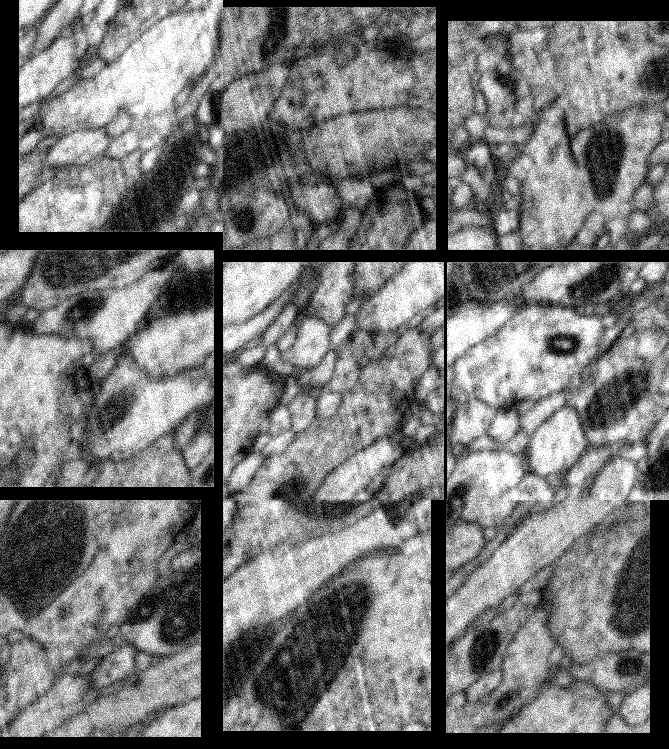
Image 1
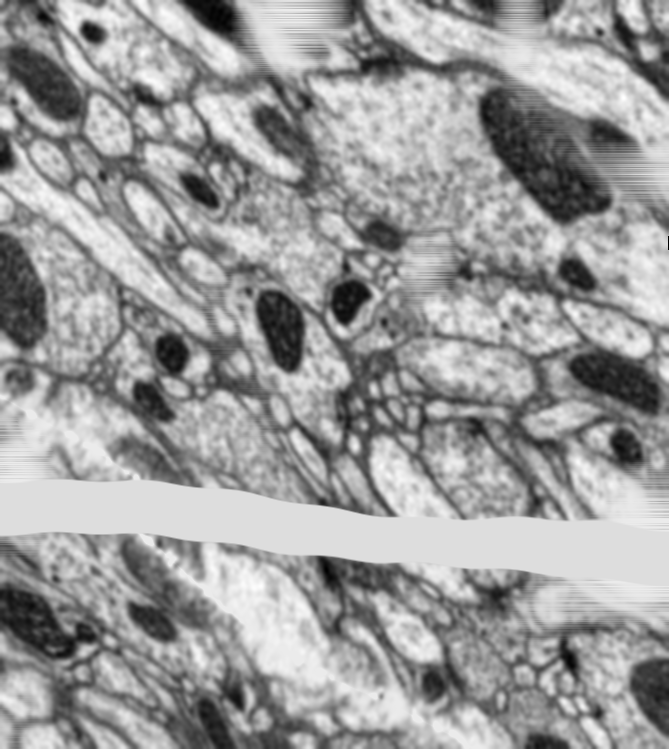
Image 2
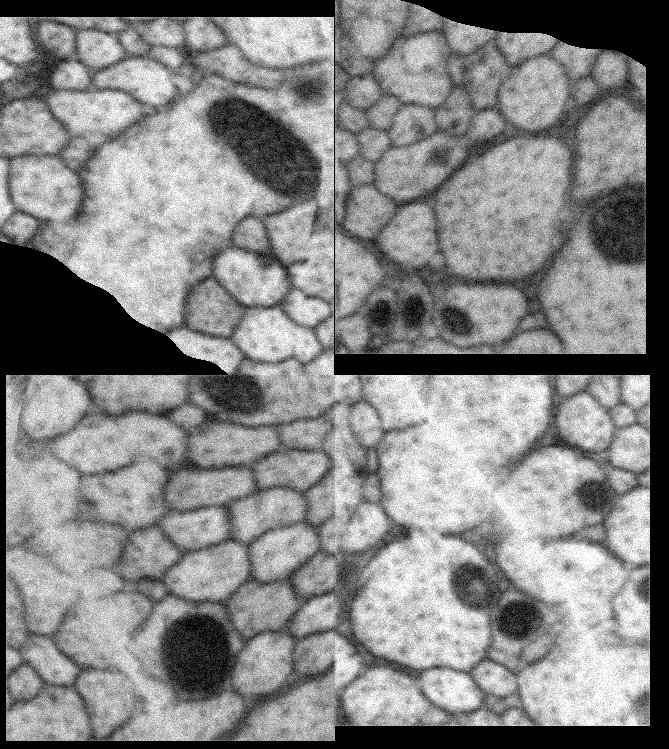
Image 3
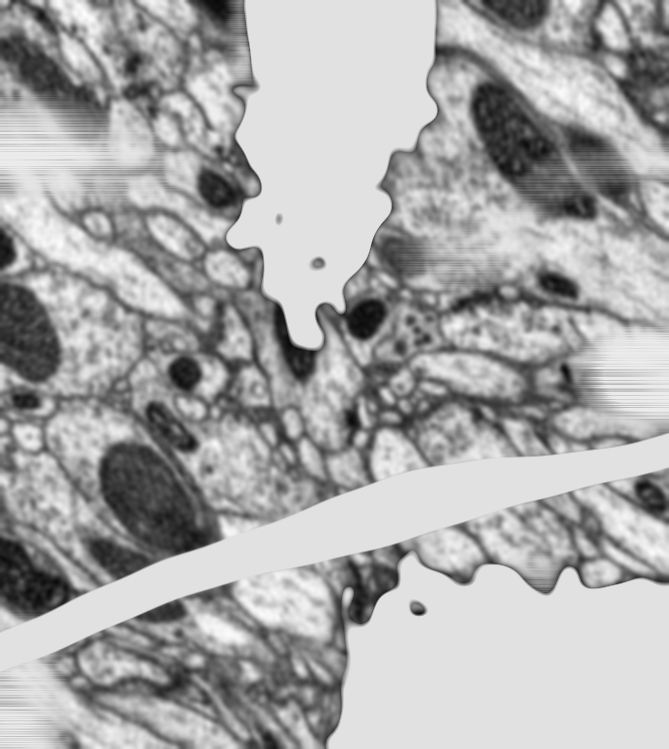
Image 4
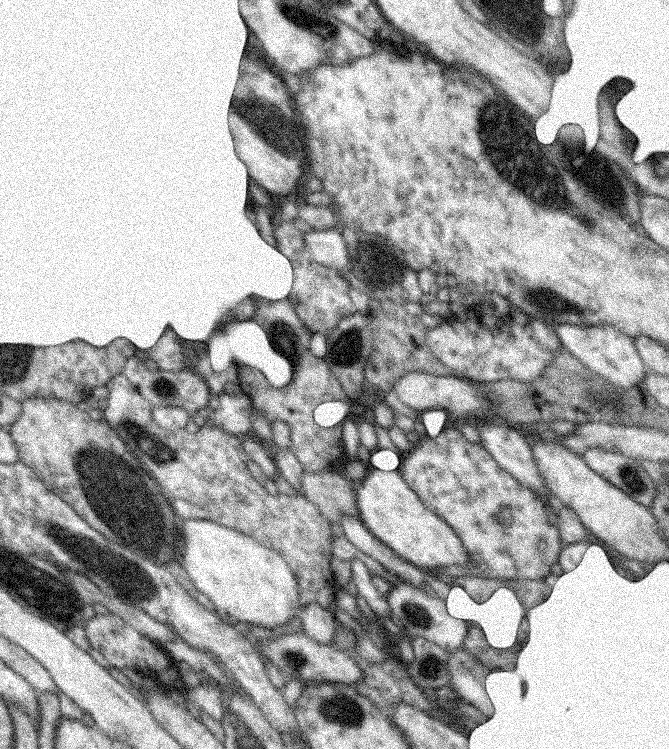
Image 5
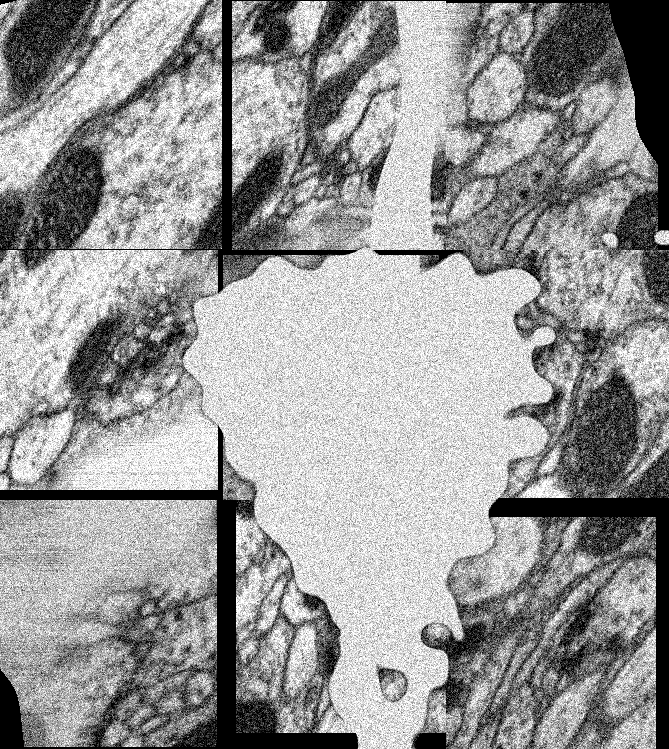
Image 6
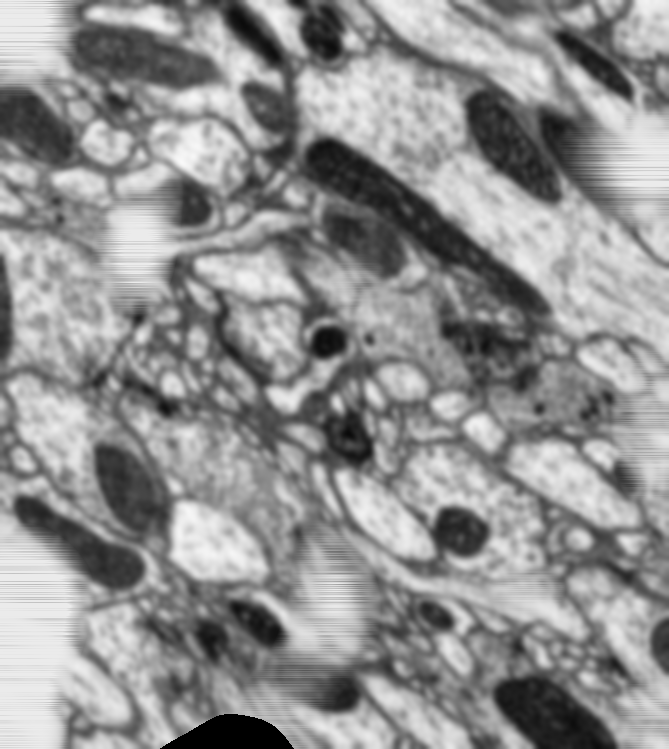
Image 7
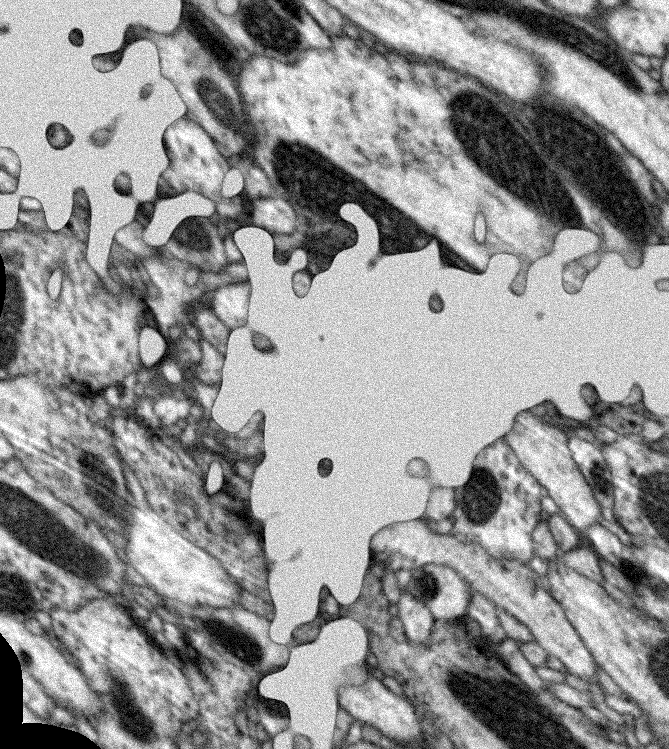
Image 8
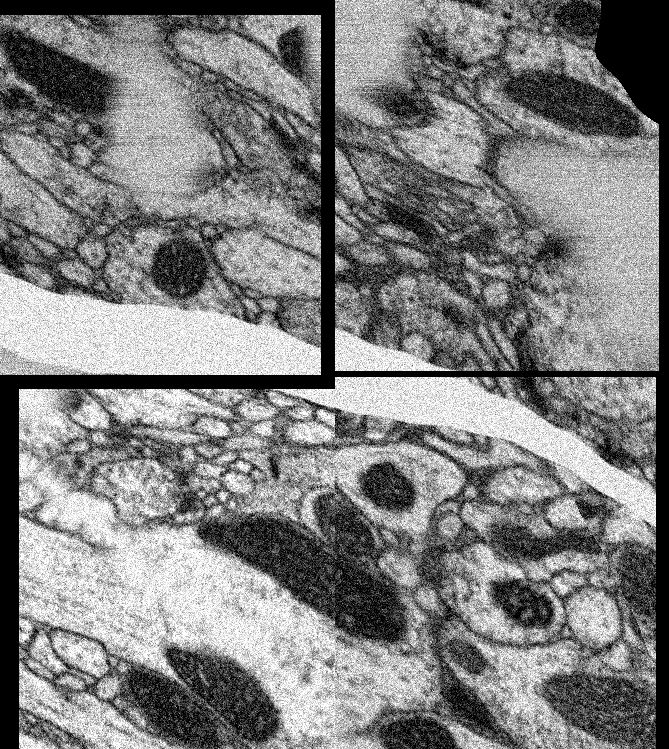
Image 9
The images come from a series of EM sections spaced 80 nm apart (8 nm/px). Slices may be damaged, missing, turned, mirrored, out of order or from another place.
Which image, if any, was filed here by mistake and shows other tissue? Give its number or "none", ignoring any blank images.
3

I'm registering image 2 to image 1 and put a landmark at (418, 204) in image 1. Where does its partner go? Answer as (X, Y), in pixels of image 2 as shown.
(431, 444)

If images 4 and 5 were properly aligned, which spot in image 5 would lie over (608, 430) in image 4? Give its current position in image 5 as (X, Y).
(605, 449)

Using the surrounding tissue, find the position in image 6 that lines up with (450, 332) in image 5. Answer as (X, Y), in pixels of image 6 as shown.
(178, 343)

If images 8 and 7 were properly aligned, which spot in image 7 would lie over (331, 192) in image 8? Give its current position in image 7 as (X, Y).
(353, 175)

